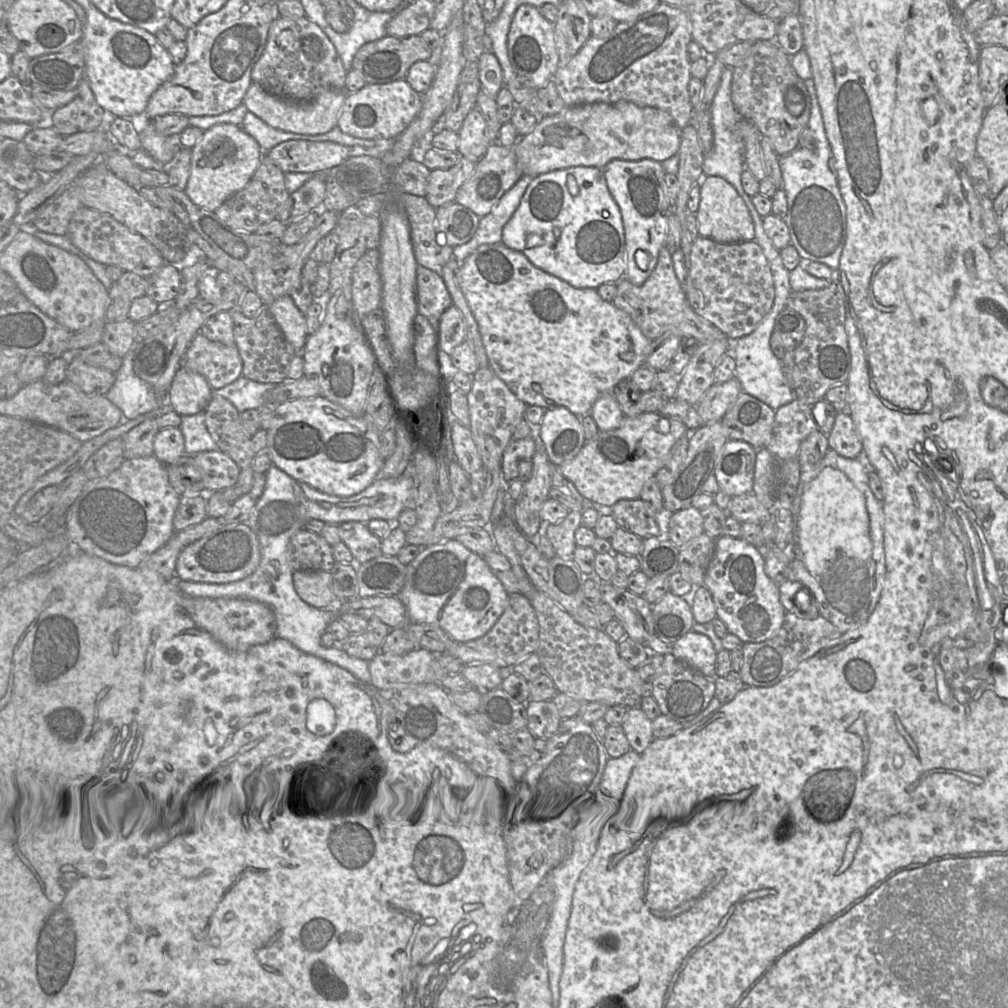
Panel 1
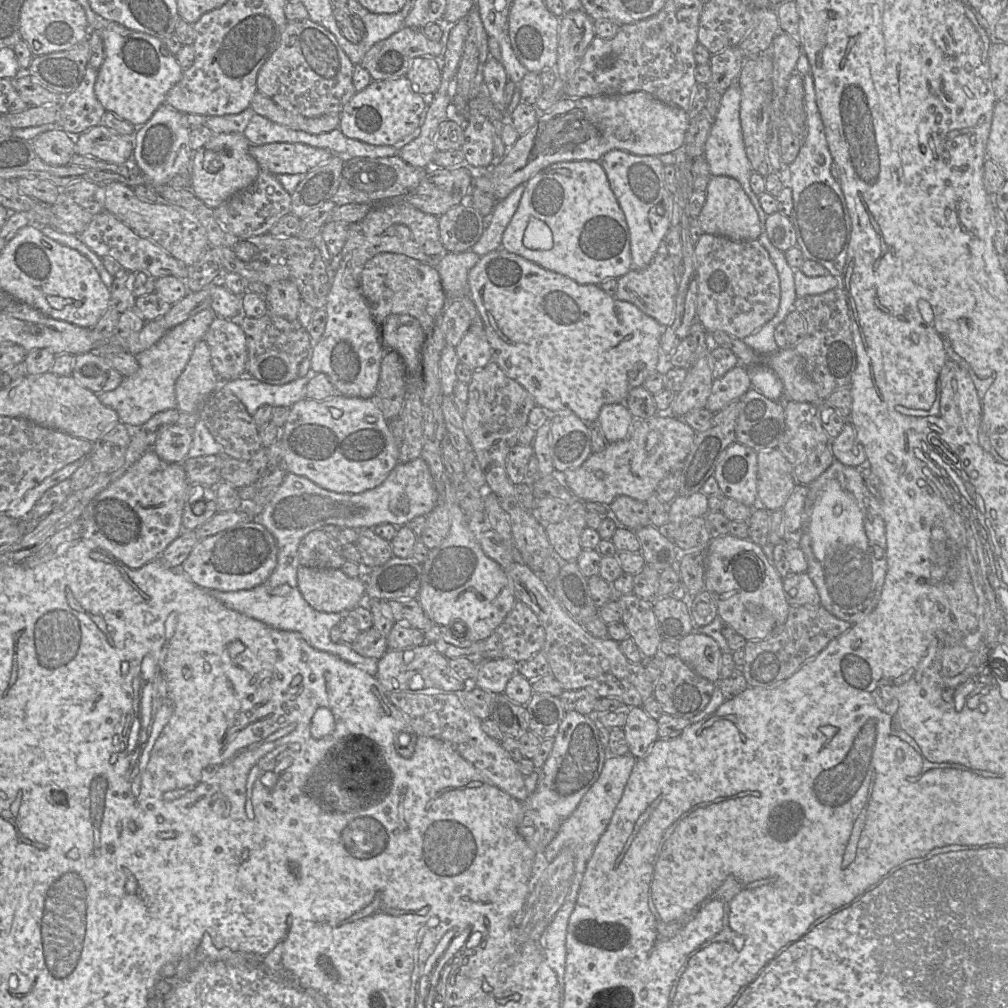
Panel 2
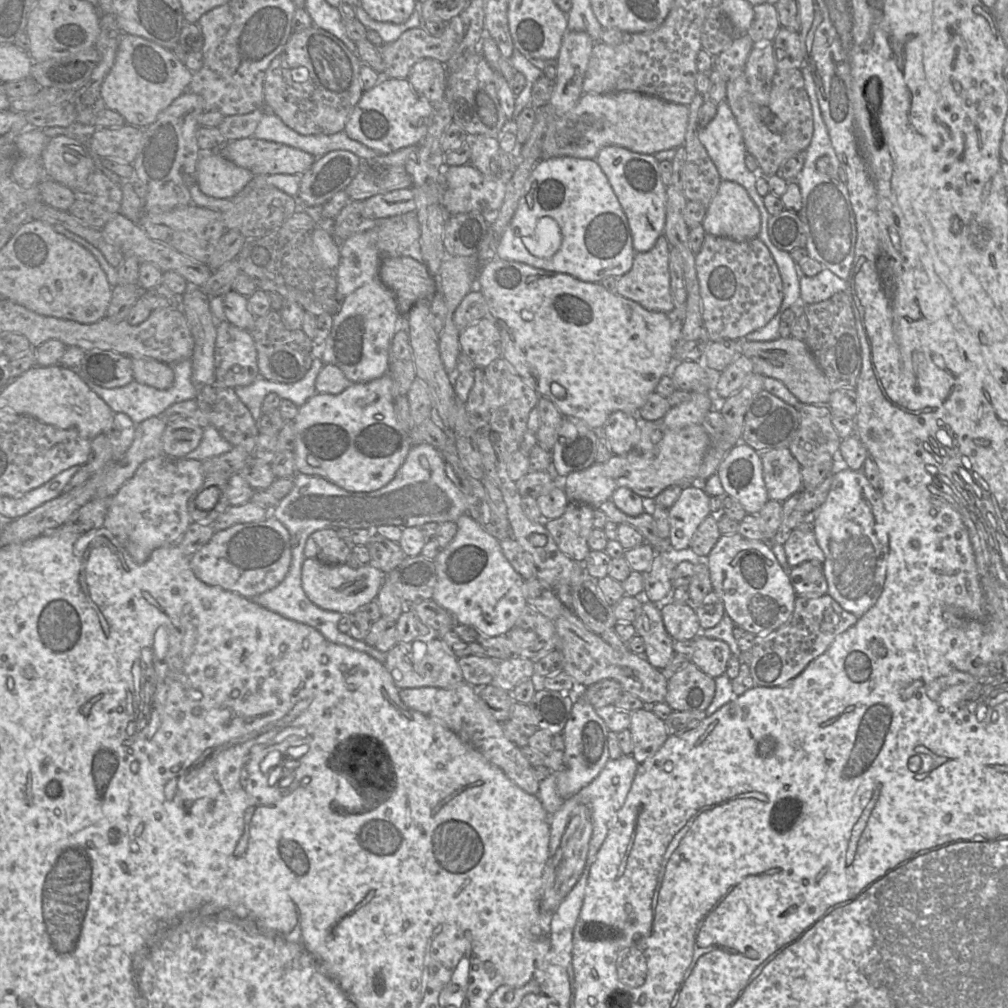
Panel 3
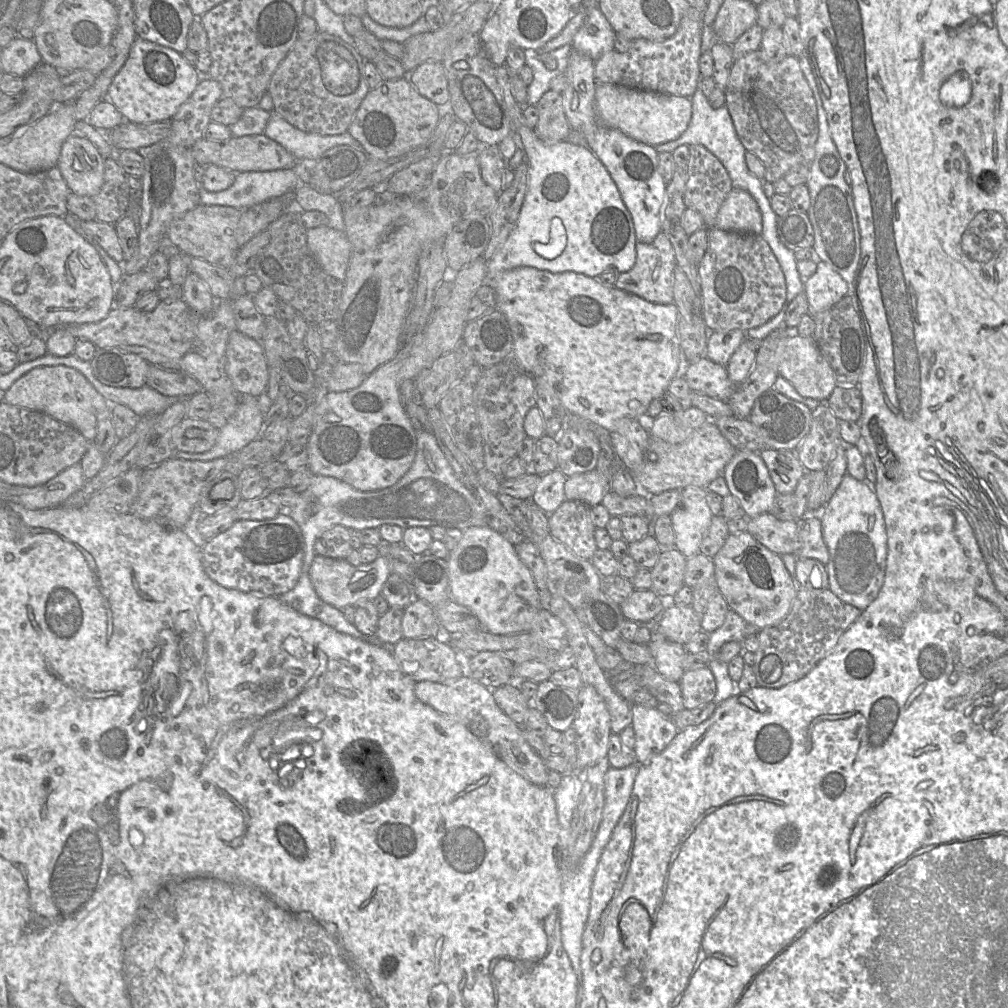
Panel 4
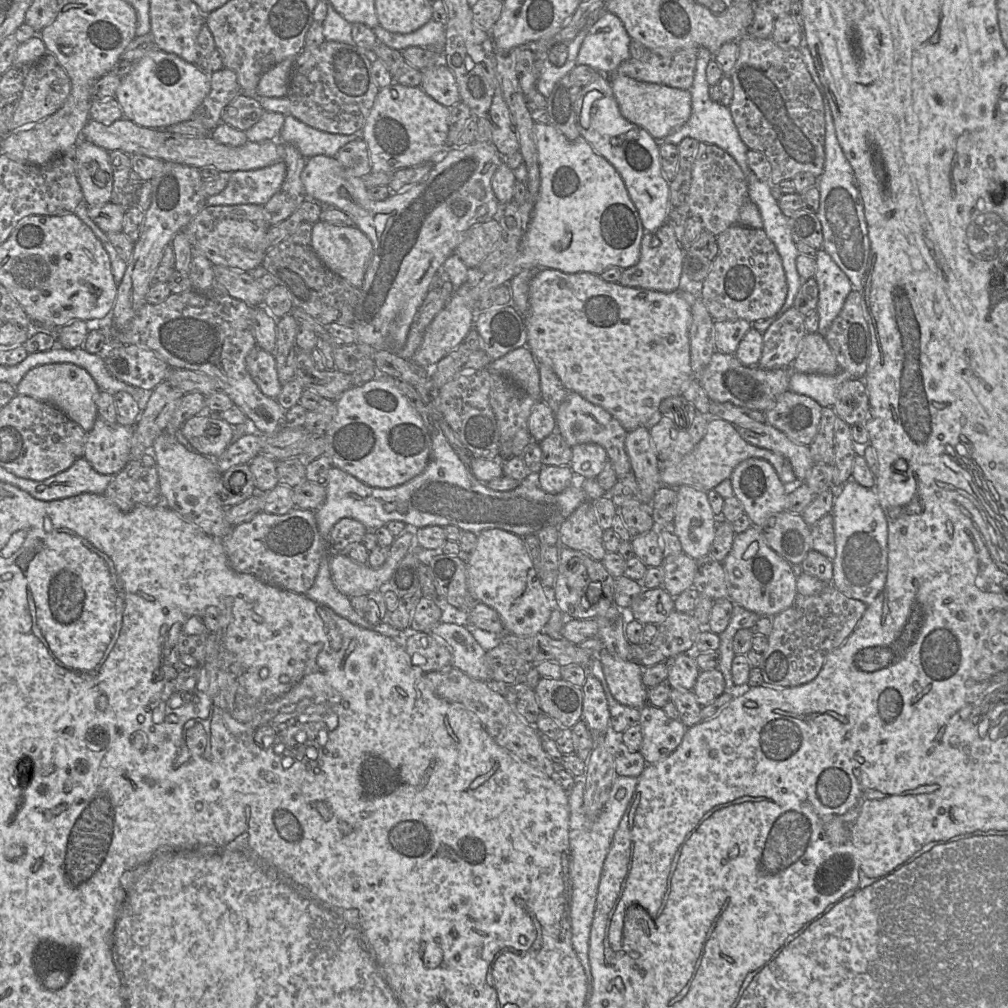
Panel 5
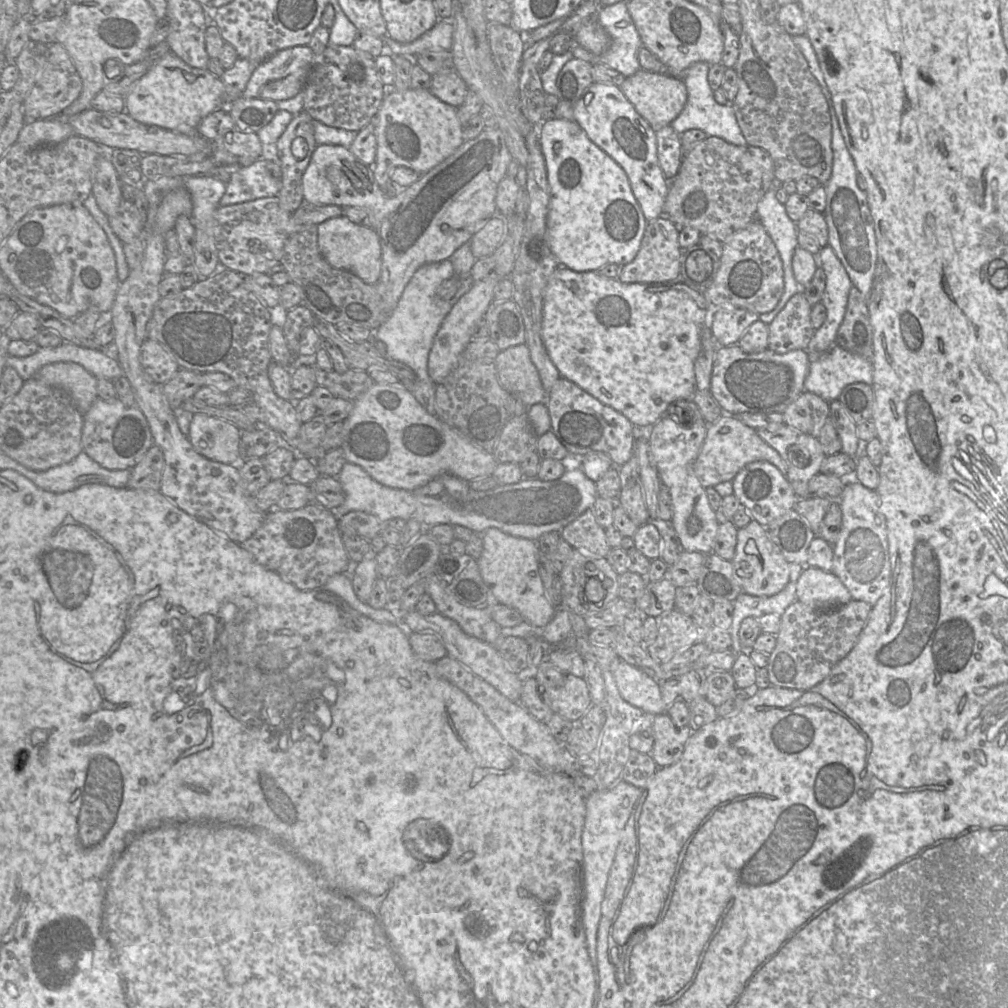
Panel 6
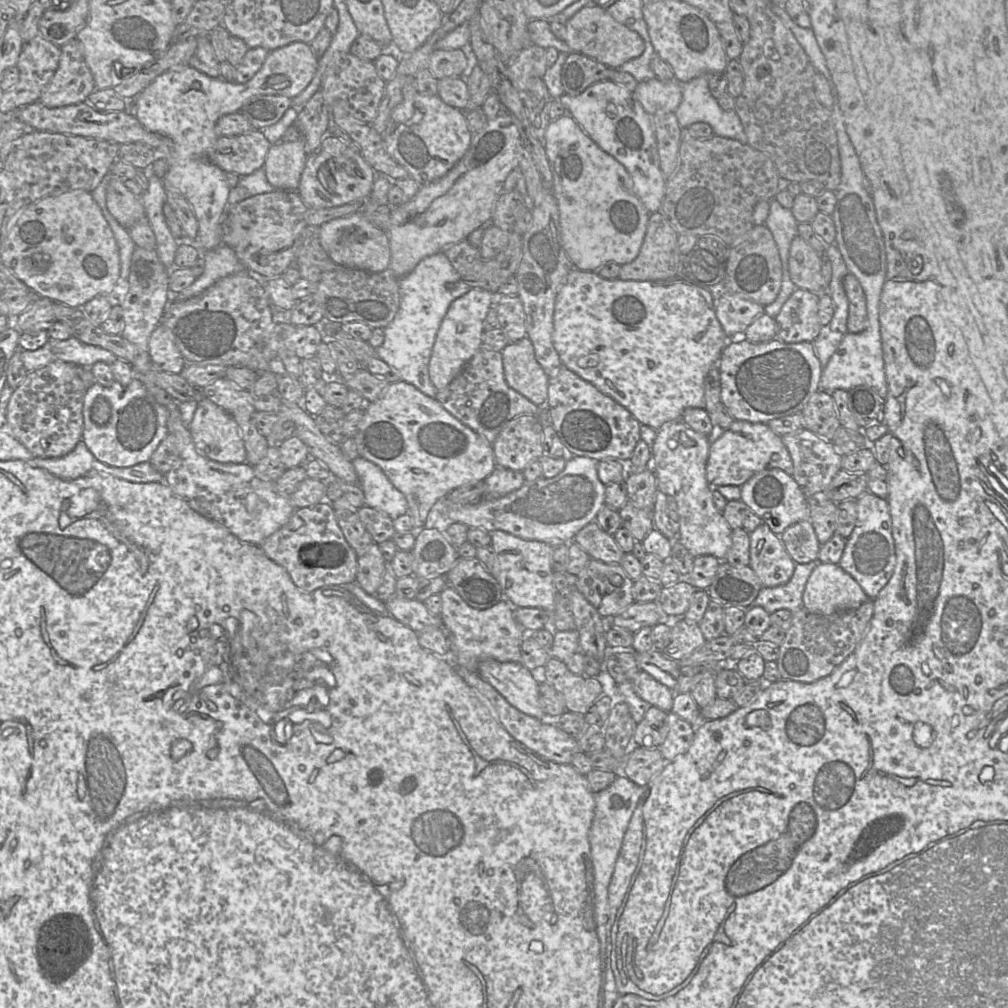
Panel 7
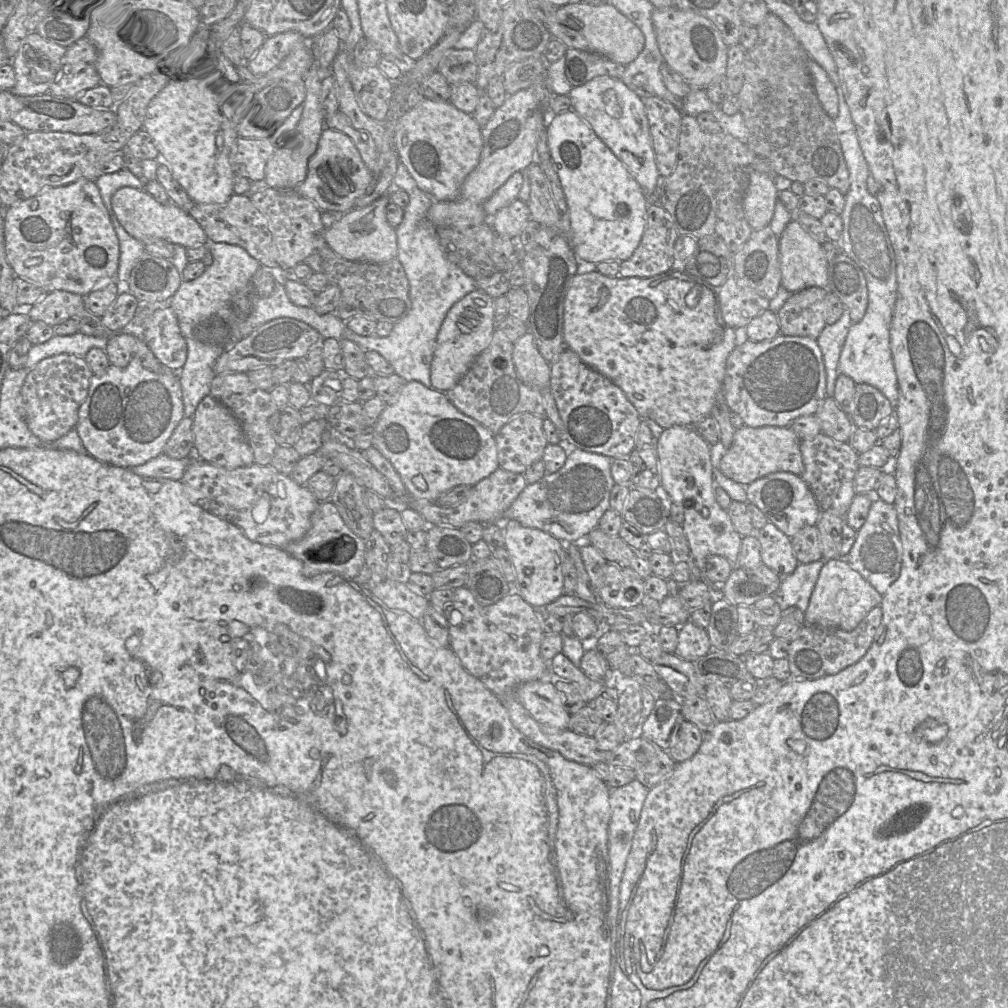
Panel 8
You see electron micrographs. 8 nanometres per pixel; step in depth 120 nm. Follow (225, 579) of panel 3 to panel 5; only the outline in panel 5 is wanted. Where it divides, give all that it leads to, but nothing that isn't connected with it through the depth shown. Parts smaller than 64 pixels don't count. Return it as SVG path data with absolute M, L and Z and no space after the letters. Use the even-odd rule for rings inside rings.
M294 508L283 515L260 512L251 520L232 528L230 534L221 539L228 563L238 573L250 574L265 584L305 595L313 585L326 548L326 540L320 535L315 511Z

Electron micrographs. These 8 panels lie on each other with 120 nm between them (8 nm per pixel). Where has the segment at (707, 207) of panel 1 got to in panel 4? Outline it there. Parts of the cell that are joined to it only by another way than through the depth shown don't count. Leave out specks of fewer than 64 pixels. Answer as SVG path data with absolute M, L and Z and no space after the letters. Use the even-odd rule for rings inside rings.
M733 188L718 211L714 227L742 234L761 234L762 214L748 192Z

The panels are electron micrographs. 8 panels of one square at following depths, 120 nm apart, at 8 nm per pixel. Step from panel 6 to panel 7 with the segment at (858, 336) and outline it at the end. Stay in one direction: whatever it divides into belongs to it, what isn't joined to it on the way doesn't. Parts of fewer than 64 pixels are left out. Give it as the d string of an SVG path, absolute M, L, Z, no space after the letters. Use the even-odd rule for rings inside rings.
M848 273L843 279L843 287L849 302L847 319L848 333L860 333L867 326L866 296L857 278Z

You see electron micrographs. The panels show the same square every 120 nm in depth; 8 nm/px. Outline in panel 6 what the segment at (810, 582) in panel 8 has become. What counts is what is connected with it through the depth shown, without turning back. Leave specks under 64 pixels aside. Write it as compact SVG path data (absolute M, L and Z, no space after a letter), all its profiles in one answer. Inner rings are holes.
M790 563L790 580L786 587L773 596L752 596L742 593L734 602L733 621L729 633L731 650L735 654L743 651L739 640L739 629L745 618L759 618L767 614L782 615L785 610L797 601L797 583L802 572L809 567Z

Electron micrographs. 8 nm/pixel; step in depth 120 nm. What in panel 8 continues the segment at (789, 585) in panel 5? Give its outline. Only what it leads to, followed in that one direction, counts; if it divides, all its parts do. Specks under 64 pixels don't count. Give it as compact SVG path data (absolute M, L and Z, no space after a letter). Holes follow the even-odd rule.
M769 521L757 531L760 543L761 560L781 577L791 574L799 564L791 539Z

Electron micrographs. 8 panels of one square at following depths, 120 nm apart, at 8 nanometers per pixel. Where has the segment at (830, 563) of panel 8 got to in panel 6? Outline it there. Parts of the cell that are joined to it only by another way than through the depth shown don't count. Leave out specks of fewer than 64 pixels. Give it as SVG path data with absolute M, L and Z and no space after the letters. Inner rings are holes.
M806 568L797 583L797 599L803 604L816 607L826 604L845 604L852 596L833 572L819 568Z

